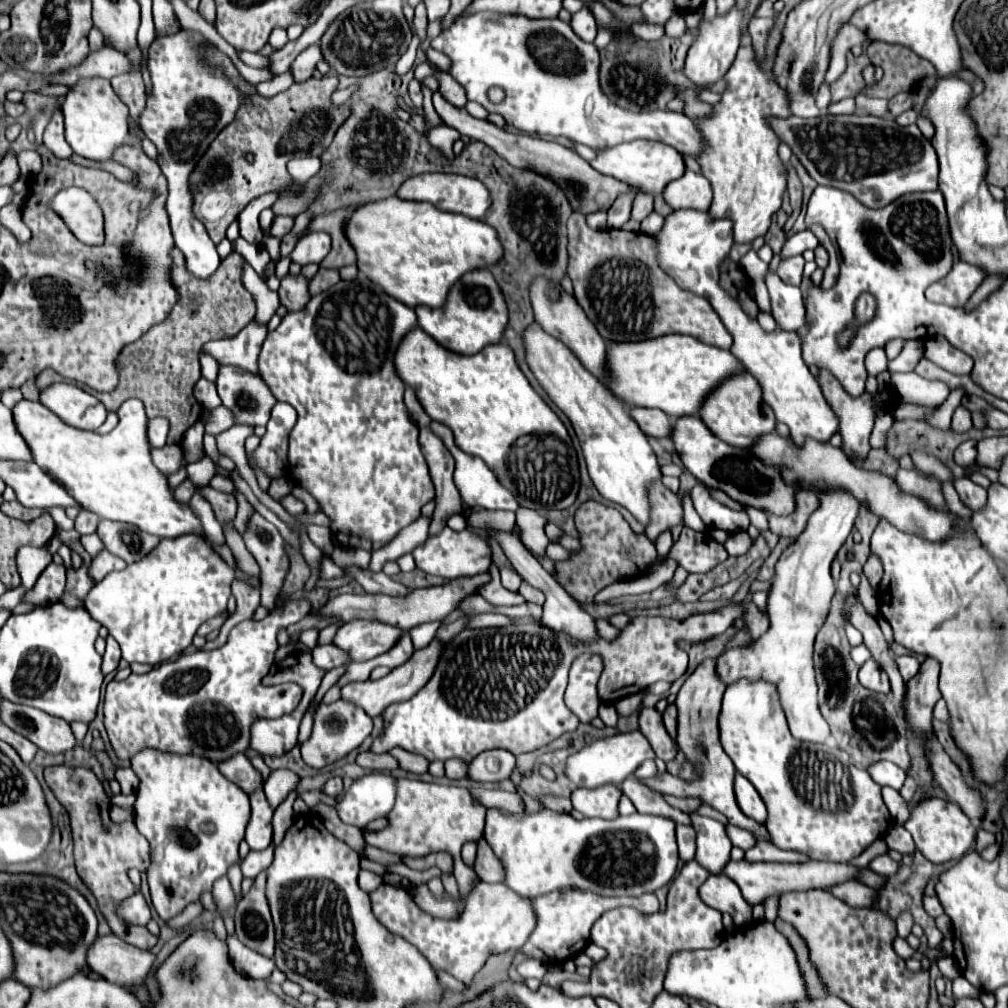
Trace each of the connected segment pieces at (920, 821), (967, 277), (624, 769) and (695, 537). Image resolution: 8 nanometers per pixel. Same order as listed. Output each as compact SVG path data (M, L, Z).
M921 799L913 809L911 817L905 823L905 829L913 835L915 847L933 863L947 863L953 859L959 859L973 843L975 843L975 825L969 821L969 817L961 811L961 807L953 801L943 799Z
M957 261L953 265L953 269L949 271L949 275L945 275L943 279L939 279L927 287L925 297L933 303L961 307L967 303L967 299L981 285L983 279L985 279L983 269Z
M627 731L627 733L617 733L613 737L597 739L583 747L579 753L571 755L567 759L567 775L573 783L579 787L599 787L605 783L621 783L629 775L635 773L635 769L645 761L645 759L655 759L655 751L651 749L651 743L641 731Z
M689 527L681 531L681 537L673 543L665 559L677 561L687 573L707 573L727 559L727 551L709 533L697 533Z

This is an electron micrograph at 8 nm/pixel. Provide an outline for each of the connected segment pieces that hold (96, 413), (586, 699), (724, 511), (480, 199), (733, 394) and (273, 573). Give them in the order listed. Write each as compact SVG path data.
M53 383L45 387L39 401L77 429L95 431L107 419L105 405L73 383Z
M579 655L571 665L569 685L565 691L565 705L579 717L581 723L591 723L591 719L597 717L597 681L601 671L601 655Z
M697 483L691 489L691 499L695 505L695 511L699 513L699 517L703 519L703 523L709 529L723 529L727 533L739 533L739 531L747 531L749 527L749 517L745 511L733 511L725 505L721 505L719 501L715 501L709 491Z
M421 173L415 177L409 177L397 191L399 199L407 201L427 201L433 203L435 207L459 215L467 215L471 219L483 219L487 207L491 205L491 197L487 187L479 183L479 179L463 177L463 175L451 175L451 173Z
M747 371L727 377L727 383L719 383L715 391L711 391L703 401L699 409L699 417L709 427L711 433L715 431L717 439L735 447L751 447L759 435L773 433L777 423L771 407L761 399L759 383Z
M255 513L243 535L243 541L261 567L261 607L271 613L275 609L275 597L281 591L289 567L287 555L281 547L281 535L273 523Z

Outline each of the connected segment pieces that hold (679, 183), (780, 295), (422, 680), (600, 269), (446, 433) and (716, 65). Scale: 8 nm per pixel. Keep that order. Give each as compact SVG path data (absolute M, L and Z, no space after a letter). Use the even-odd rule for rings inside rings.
M687 171L681 179L671 181L663 197L671 209L697 209L697 211L707 211L711 205L711 183L693 171Z
M767 273L767 287L771 295L771 315L777 327L783 331L799 331L805 325L805 305L801 289L783 283L773 273Z
M433 639L427 647L417 649L417 651L413 653L413 657L411 657L407 663L403 663L401 667L395 667L395 669L393 669L389 675L385 675L383 679L377 679L377 681L367 679L367 681L347 683L347 685L341 689L341 697L347 699L347 701L351 701L351 703L355 703L355 705L359 705L359 707L363 707L371 717L377 717L377 715L381 715L381 711L383 711L387 705L411 699L411 697L431 679L431 675L433 675L437 663L439 663L439 655L443 653L443 647L445 647L443 641Z
M573 213L569 223L569 267L573 293L603 339L643 341L669 333L691 335L705 345L729 349L733 339L713 307L681 289L655 263L655 247L649 235L621 229L595 231L587 227L585 215Z
M431 421L429 429L433 433L437 433L437 437L445 443L445 447L449 449L449 453L455 459L455 485L459 487L459 493L461 493L465 505L469 505L469 507L483 507L483 509L505 509L505 511L517 511L519 509L519 503L515 501L515 497L505 487L501 487L501 483L495 479L493 471L479 457L467 455L467 453L463 453L455 445L453 433L449 431L449 427L445 427L445 425L437 423L437 421Z
M747 1L735 5L735 7L729 11L729 15L725 15L725 17L719 17L719 15L717 15L711 23L701 21L701 25L699 25L699 35L697 35L695 43L691 45L691 49L689 49L689 53L687 53L687 59L685 59L685 67L683 67L683 75L685 75L691 83L695 83L697 87L703 87L703 89L711 87L713 83L717 83L719 79L723 79L725 73L727 73L727 69L731 67L731 63L733 63L733 59L735 59L735 53L737 53L737 49L739 49L739 35L741 35L739 29L741 29L743 7L745 7L745 5L747 5Z

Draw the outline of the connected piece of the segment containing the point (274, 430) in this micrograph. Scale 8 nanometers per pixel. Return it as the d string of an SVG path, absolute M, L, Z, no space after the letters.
M277 403L267 423L267 433L255 451L247 453L247 463L253 471L263 471L269 479L285 475L287 467L287 439L297 423L297 413L287 403Z

